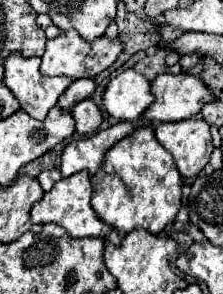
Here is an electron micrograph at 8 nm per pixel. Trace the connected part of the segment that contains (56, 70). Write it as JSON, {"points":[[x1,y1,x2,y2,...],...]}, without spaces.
{"points":[[76,30,60,32,54,40,46,42,46,52,42,56,40,72,44,76,72,76,72,78,94,78,102,70,106,70,122,52,120,40,108,40,106,36,100,36,94,42,86,42,78,36]]}

